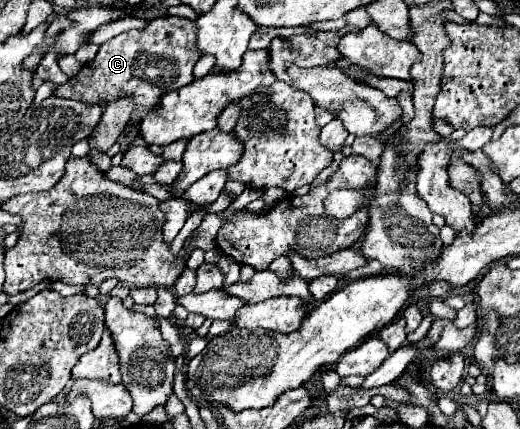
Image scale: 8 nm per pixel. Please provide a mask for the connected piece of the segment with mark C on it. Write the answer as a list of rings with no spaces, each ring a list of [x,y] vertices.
[[[157,17],[149,21],[143,31],[133,29],[103,43],[95,61],[59,85],[55,95],[83,103],[101,103],[103,99],[111,101],[125,95],[135,97],[135,115],[131,115],[131,121],[139,123],[143,115],[159,103],[163,93],[193,81],[193,65],[197,61],[199,53],[195,51],[195,27],[191,27],[191,21],[183,17]]]

